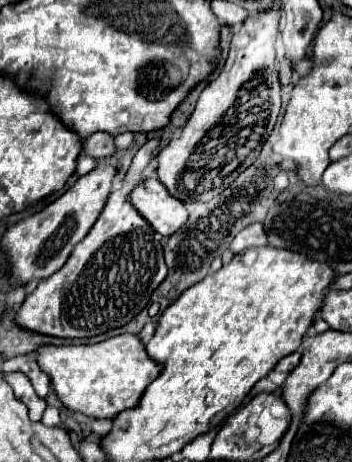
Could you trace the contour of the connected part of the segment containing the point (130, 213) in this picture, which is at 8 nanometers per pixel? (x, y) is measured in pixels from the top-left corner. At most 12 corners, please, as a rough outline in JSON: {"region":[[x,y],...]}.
{"region":[[160,138],[138,148],[98,222],[16,314],[92,338],[146,308],[168,266],[130,194]]}

